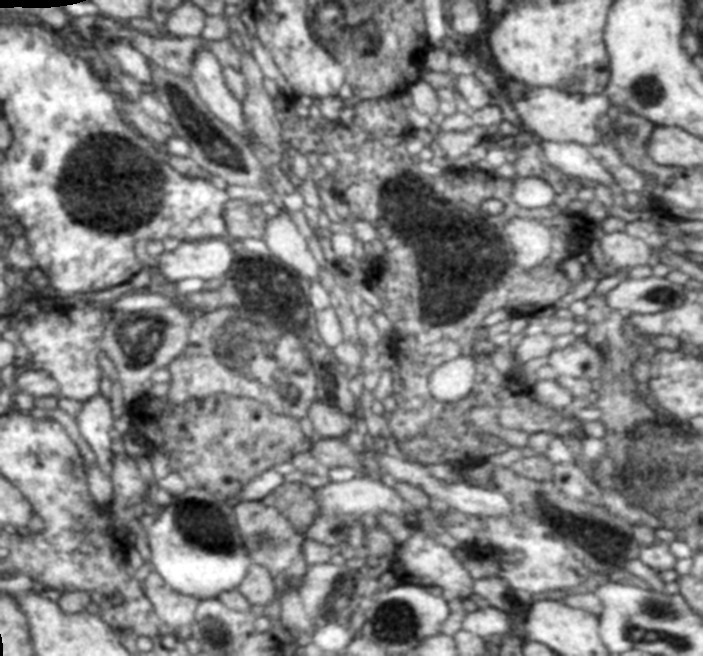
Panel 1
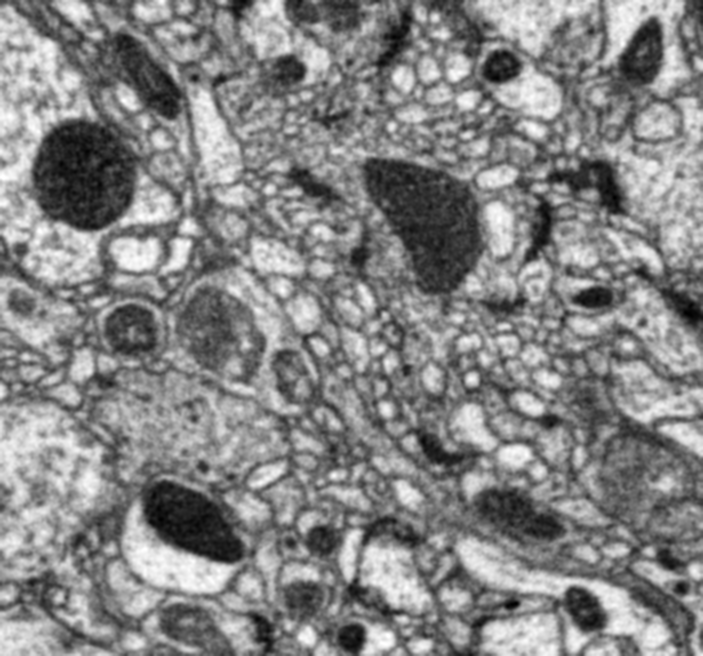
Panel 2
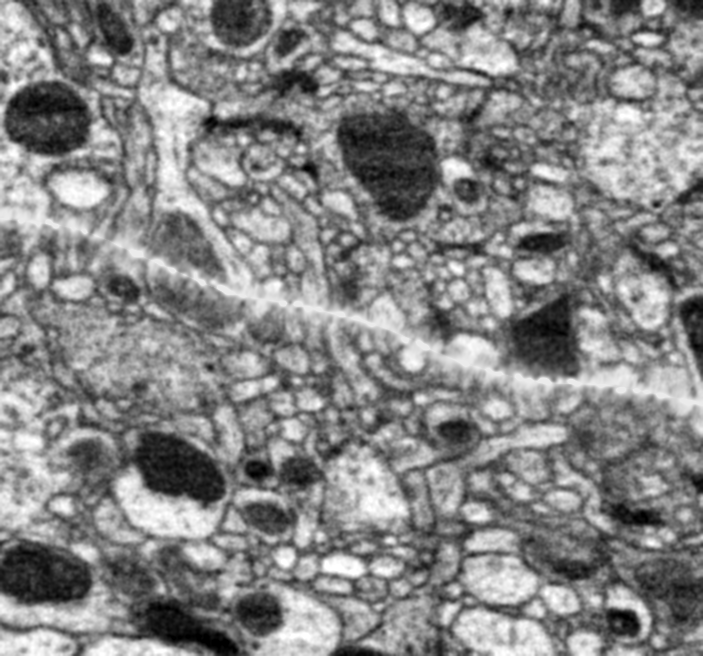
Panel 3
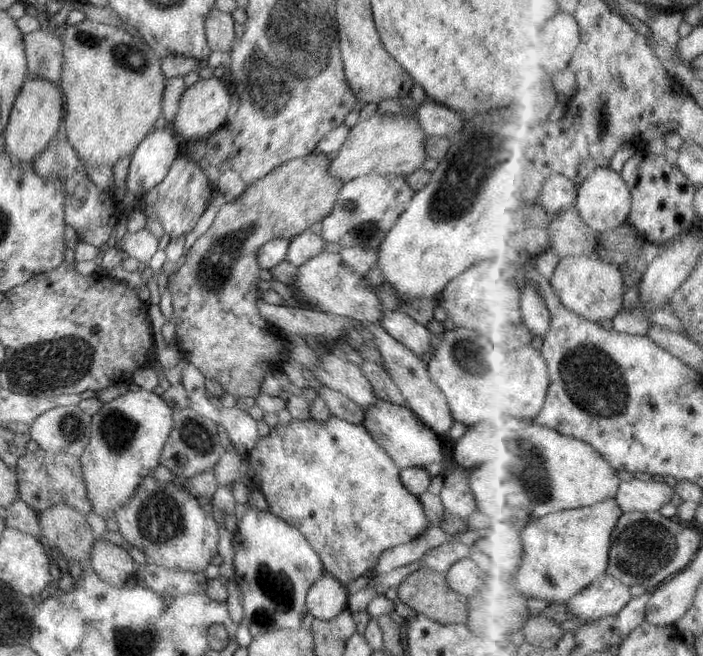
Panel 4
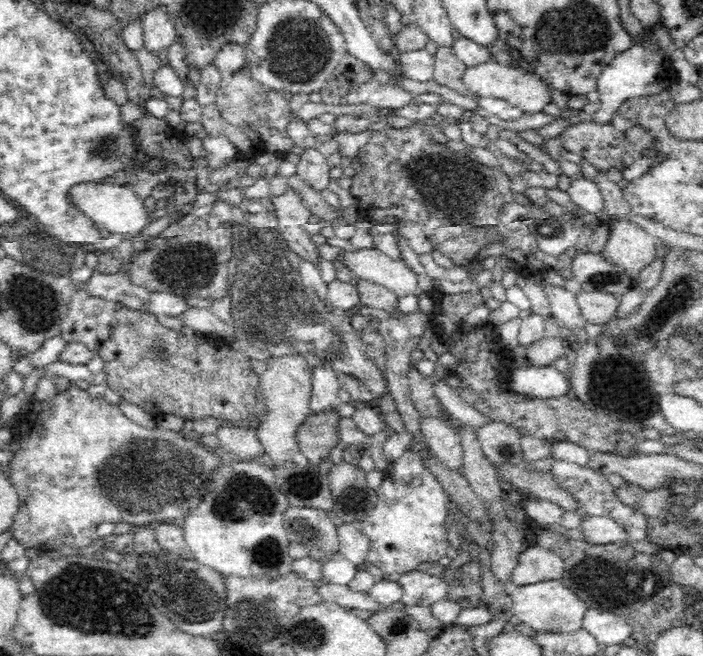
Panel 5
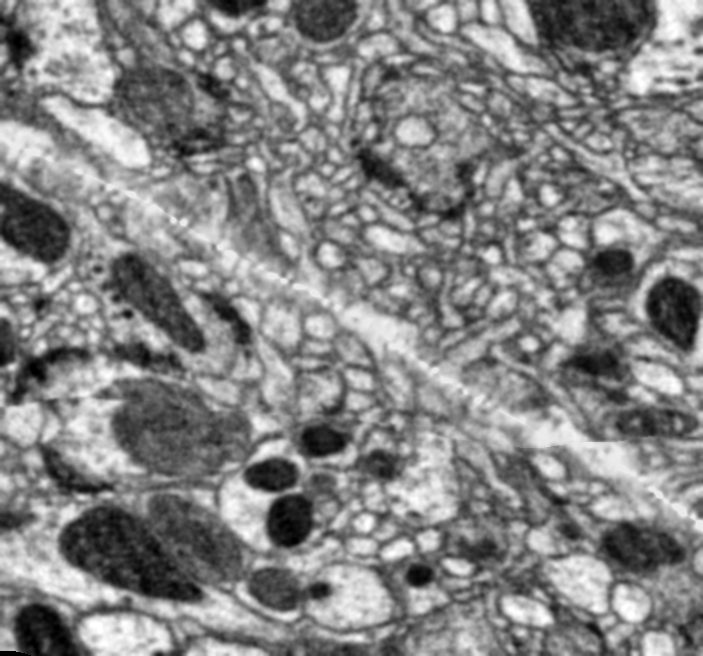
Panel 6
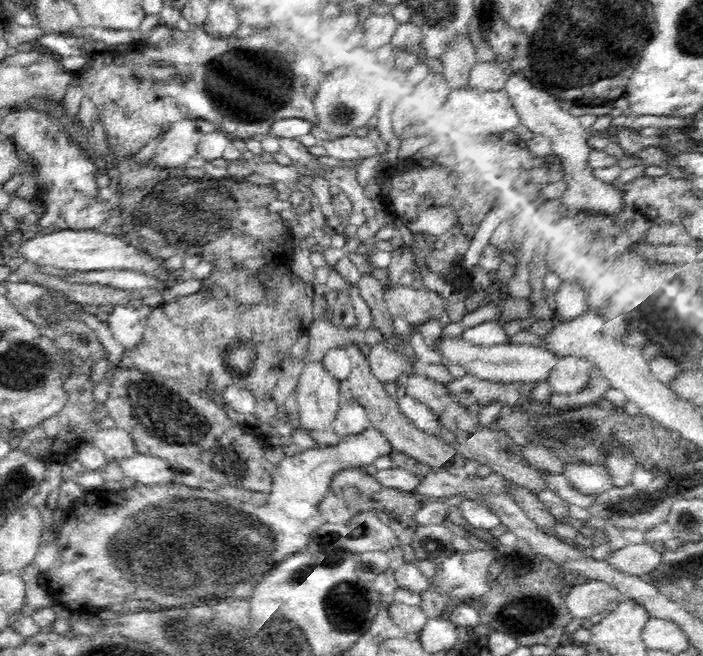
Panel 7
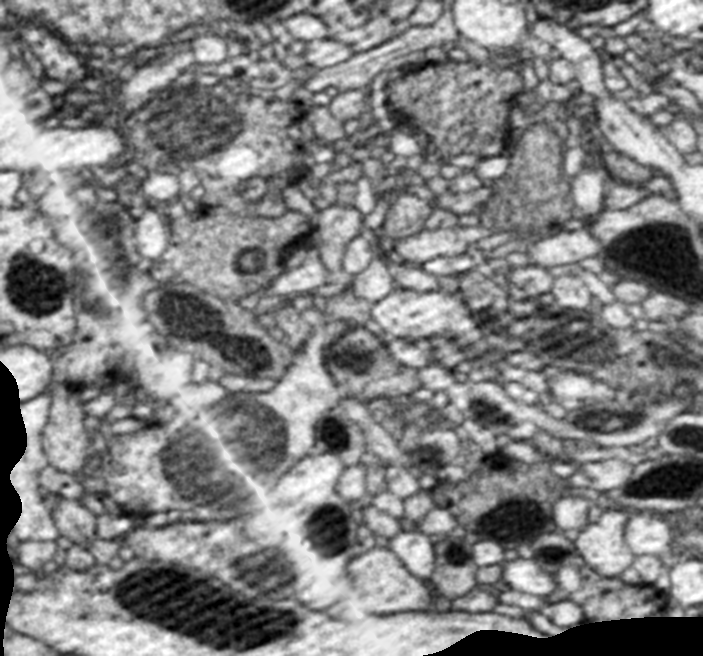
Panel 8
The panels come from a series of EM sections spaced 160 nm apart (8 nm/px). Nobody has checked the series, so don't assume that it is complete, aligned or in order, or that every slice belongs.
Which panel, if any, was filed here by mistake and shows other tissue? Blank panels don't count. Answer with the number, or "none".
4

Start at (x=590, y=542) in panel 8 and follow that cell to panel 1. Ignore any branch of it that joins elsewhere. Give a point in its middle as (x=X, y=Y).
(x=568, y=633)

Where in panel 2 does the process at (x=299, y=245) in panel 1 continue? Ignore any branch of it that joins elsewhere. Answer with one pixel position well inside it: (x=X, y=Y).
(x=269, y=256)

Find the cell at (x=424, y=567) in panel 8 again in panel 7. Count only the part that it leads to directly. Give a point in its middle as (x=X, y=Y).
(x=440, y=636)

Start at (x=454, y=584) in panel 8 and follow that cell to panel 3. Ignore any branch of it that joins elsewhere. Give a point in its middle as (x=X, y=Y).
(x=359, y=617)

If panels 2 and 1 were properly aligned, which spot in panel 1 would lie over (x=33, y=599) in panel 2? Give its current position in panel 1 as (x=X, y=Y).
(x=94, y=621)

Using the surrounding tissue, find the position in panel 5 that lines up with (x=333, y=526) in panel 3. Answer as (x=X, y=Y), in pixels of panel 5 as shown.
(x=387, y=548)

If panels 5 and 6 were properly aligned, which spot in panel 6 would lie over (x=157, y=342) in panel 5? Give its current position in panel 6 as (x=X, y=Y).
(x=158, y=288)

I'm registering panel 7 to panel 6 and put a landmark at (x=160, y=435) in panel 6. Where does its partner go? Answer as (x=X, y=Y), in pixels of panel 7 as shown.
(x=163, y=551)

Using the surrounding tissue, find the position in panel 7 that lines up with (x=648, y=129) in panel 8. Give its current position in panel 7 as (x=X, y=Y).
(x=625, y=201)

